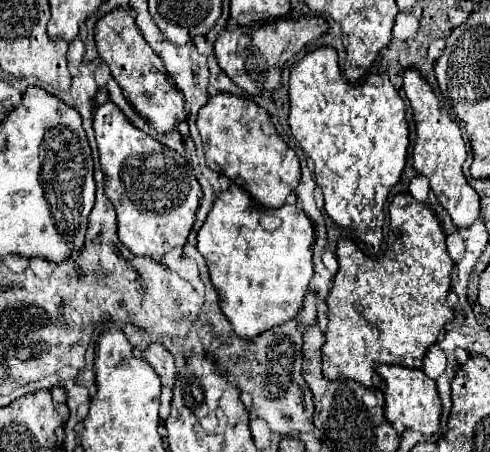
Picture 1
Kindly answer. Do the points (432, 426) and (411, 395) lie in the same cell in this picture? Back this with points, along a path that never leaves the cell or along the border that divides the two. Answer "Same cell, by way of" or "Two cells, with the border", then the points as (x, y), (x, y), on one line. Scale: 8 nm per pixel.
Same cell, by way of (428, 402)

